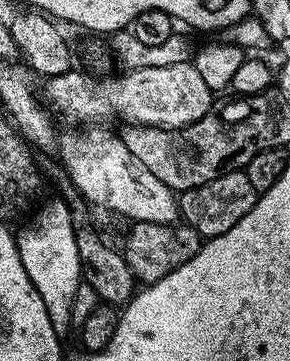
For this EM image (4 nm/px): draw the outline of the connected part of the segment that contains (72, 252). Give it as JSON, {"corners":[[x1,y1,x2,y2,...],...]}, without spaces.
{"corners":[[57,196,51,198,51,202,37,207,38,215,22,231,17,231,16,241,20,264,24,264,24,272,28,280,32,280,33,290,40,292,40,300,44,300,44,308,48,308,49,322,54,325,54,331,62,336,65,330,71,329,72,296,79,282,83,281,83,266,76,248,76,232,73,231,68,204]]}

